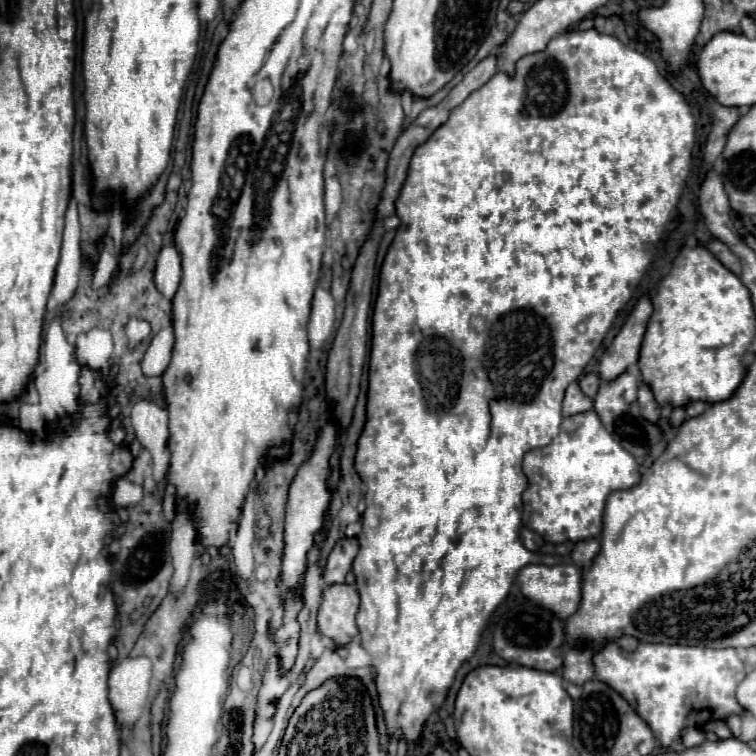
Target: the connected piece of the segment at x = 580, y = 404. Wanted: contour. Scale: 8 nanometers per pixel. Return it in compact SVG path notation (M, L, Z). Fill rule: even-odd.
M572 383L568 389L566 389L566 397L564 397L564 409L562 409L562 415L564 417L570 417L570 415L576 415L576 413L584 413L584 411L590 411L594 409L594 401L586 395L582 395L578 383Z

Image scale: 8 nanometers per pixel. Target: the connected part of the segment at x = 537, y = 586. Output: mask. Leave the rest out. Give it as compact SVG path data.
M526 565L518 573L520 591L534 603L550 607L560 619L568 619L580 605L582 573L576 565Z

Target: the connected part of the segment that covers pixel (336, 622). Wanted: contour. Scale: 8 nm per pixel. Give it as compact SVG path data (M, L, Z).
M330 585L324 591L322 605L318 609L318 629L322 635L336 641L336 645L348 645L356 635L356 613L360 607L360 595L352 585Z

